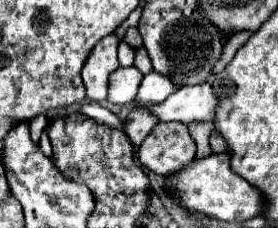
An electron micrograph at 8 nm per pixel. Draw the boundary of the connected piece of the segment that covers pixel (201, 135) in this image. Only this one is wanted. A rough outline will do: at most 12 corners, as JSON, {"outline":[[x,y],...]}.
{"outline":[[193,121],[189,133],[197,143],[197,159],[211,155],[213,123]]}

